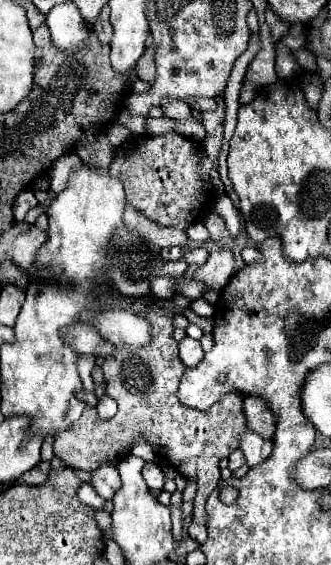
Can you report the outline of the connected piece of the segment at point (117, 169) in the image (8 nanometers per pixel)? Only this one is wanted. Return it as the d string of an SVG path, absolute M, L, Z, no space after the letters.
M171 131L165 135L157 135L157 137L139 135L139 137L131 137L129 141L125 141L121 147L115 149L109 173L123 181L127 203L131 203L149 221L157 223L159 227L177 227L185 231L193 223L203 221L215 205L215 185L211 179L213 167L215 167L215 161L205 153L201 143L195 143L193 139L187 139Z

